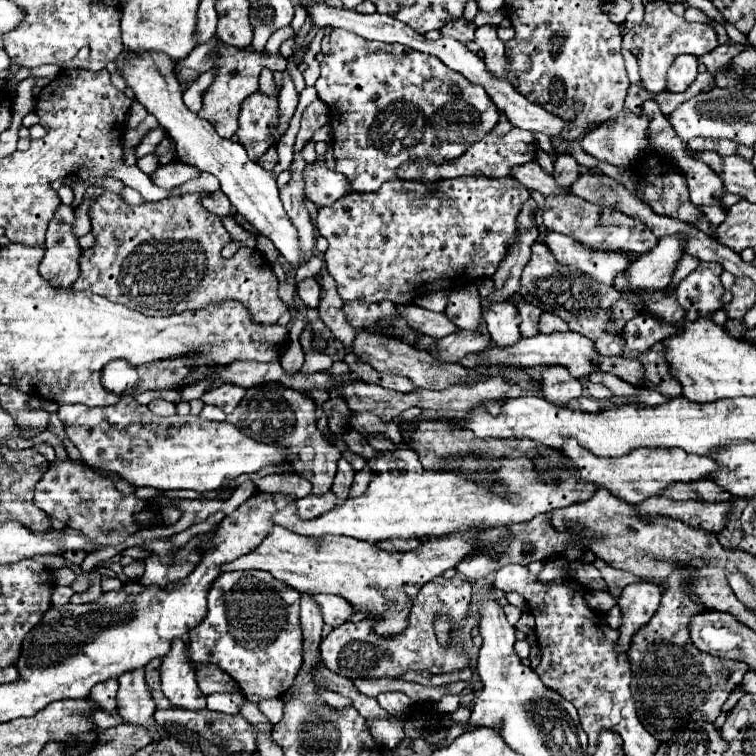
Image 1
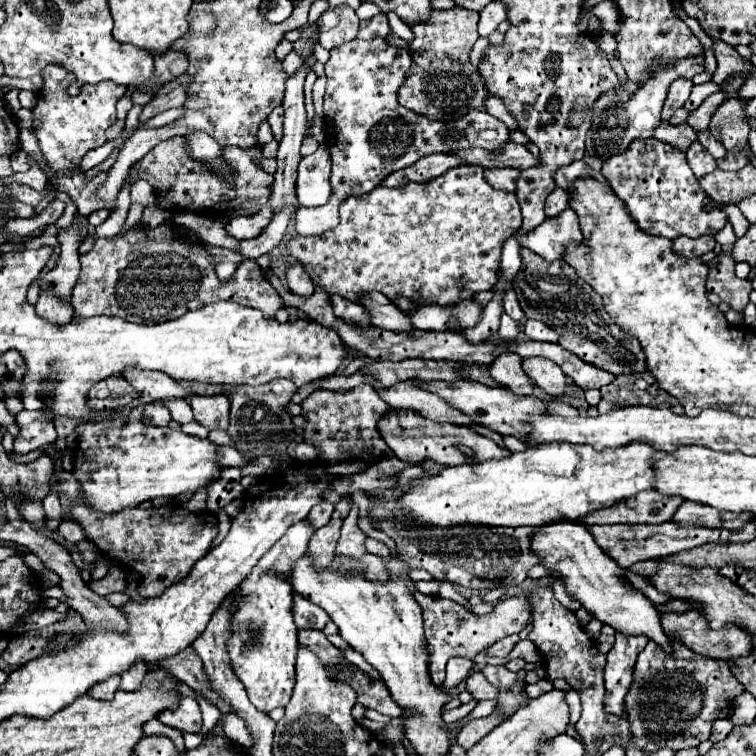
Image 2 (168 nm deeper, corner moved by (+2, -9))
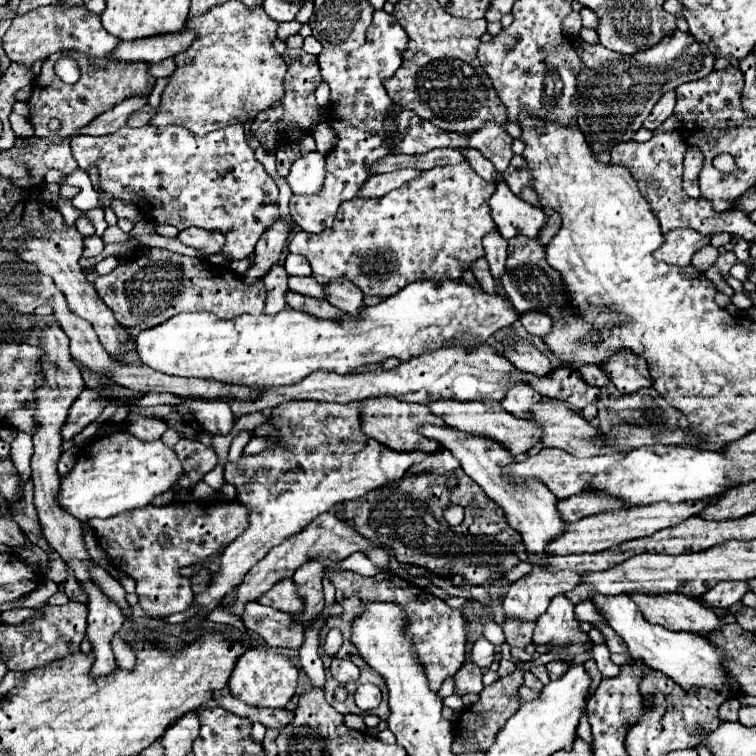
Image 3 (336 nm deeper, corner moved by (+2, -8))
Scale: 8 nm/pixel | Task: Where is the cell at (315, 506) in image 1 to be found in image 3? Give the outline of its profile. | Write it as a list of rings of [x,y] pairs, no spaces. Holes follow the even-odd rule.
[[[248,647],[237,661],[228,681],[228,689],[234,697],[238,697],[248,705],[286,707],[286,703],[296,693],[296,683],[298,683],[298,669],[288,655],[282,655],[270,647],[264,649]]]

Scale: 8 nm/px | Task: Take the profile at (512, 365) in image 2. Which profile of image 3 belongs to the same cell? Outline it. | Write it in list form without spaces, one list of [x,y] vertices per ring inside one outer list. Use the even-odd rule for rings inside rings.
[[[516,381],[516,383],[508,389],[508,393],[506,393],[506,397],[500,401],[500,405],[502,405],[508,413],[512,413],[512,415],[516,415],[516,417],[520,417],[520,419],[528,419],[528,409],[530,409],[536,401],[540,401],[540,393],[536,393],[536,389],[534,389],[530,383],[526,383],[526,381]]]

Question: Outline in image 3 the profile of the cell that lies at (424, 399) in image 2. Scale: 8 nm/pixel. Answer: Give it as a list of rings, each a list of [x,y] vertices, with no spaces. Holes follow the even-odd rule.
[[[438,399],[438,401],[428,401],[426,403],[428,409],[442,417],[446,421],[446,425],[466,431],[466,433],[474,433],[480,437],[488,437],[500,445],[504,445],[512,455],[524,453],[530,447],[534,447],[540,441],[540,427],[532,425],[532,421],[528,419],[518,419],[512,413],[504,411],[498,403],[484,403],[484,401],[456,401],[456,399]]]

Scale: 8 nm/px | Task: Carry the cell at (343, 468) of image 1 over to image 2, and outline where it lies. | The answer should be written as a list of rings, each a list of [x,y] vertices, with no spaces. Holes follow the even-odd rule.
[[[346,496],[344,500],[340,500],[336,504],[336,510],[332,514],[332,520],[324,528],[316,530],[312,534],[312,538],[310,538],[308,550],[312,550],[312,562],[316,562],[316,566],[328,566],[328,562],[332,562],[332,554],[334,554],[336,542],[340,538],[342,522],[344,522],[344,518],[350,512],[348,500],[350,500],[350,496]]]

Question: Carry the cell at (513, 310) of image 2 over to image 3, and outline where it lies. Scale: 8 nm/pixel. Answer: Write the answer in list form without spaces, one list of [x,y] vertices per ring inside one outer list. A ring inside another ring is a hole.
[[[490,233],[490,237],[484,237],[484,251],[486,251],[486,261],[490,265],[490,273],[496,281],[500,281],[500,277],[506,273],[506,241],[502,239],[502,235]]]

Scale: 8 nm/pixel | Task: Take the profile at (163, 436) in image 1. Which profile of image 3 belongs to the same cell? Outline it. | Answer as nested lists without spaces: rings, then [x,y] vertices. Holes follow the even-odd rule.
[[[114,431],[90,441],[84,453],[78,455],[74,469],[62,479],[60,505],[80,521],[92,517],[108,519],[126,511],[144,509],[154,497],[170,491],[182,475],[184,469],[174,447],[162,439],[140,441],[128,431]]]

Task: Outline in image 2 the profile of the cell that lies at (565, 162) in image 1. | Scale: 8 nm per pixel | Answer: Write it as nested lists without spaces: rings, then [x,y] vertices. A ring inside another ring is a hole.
[[[556,188],[546,200],[546,218],[556,218],[568,208],[568,194],[562,188]]]

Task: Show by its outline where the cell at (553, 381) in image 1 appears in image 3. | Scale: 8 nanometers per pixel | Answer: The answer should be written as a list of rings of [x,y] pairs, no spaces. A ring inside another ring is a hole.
[[[520,343],[516,345],[516,349],[508,349],[508,353],[504,353],[504,357],[508,361],[512,361],[516,365],[516,369],[524,371],[524,373],[532,373],[536,377],[546,377],[552,371],[552,363],[550,359],[540,353],[532,343]]]

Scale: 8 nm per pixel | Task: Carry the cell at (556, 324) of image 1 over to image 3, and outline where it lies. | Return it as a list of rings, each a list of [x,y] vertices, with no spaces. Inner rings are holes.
[[[526,313],[526,315],[520,315],[520,321],[530,335],[540,339],[546,337],[548,331],[552,329],[552,319],[544,317],[544,313]]]

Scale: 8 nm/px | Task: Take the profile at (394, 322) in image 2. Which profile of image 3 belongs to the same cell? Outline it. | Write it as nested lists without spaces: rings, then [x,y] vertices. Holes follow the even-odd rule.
[[[332,281],[326,285],[328,301],[340,309],[344,309],[352,317],[360,317],[364,305],[364,293],[352,281]]]

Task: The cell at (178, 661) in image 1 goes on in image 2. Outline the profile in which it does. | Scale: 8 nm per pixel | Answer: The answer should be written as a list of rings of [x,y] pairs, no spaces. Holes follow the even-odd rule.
[[[180,698],[180,706],[174,712],[162,712],[158,716],[158,720],[178,732],[192,732],[192,734],[200,734],[202,732],[202,714],[200,714],[200,706],[194,698]]]

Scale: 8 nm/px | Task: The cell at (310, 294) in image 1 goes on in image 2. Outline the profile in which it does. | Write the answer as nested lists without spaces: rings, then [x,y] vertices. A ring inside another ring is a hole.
[[[294,262],[288,270],[286,270],[286,282],[288,282],[288,288],[298,294],[298,296],[304,296],[308,298],[312,292],[314,292],[314,284],[310,280],[310,276],[306,274],[306,270]]]

